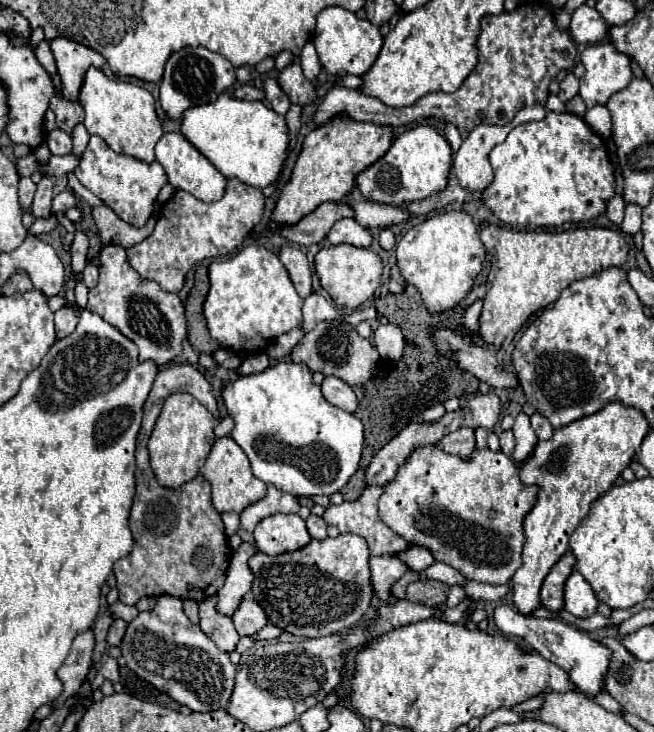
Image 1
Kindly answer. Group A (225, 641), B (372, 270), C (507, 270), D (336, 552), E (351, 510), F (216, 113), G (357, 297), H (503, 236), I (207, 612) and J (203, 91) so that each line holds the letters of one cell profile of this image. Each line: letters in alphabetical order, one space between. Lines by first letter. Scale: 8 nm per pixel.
A I
B G
C H
D
E
F
J

